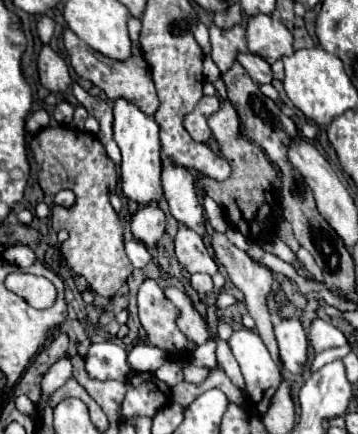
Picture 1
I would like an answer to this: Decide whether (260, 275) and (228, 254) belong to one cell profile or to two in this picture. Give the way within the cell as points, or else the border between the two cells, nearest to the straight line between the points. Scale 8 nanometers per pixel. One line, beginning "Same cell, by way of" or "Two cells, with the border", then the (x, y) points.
Same cell, by way of (236, 269)

